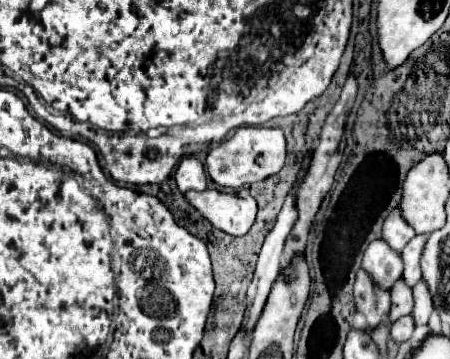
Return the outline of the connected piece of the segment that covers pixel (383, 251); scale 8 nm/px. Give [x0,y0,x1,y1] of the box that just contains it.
[363,238,403,290]

